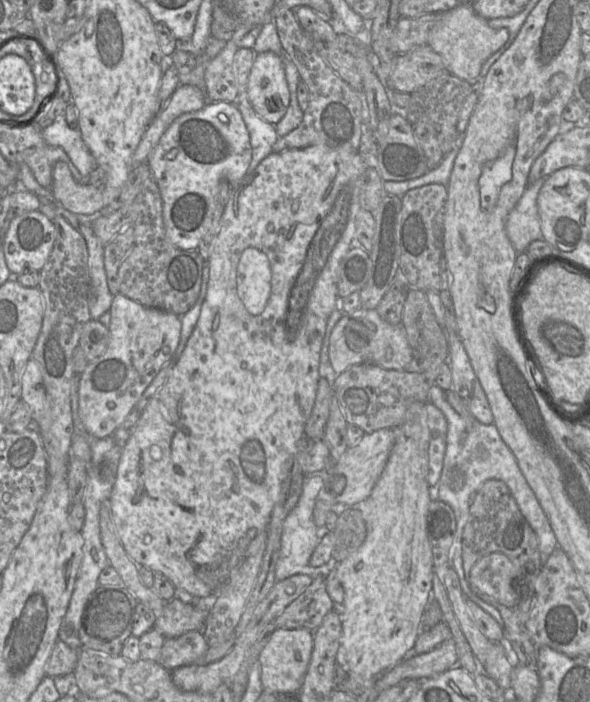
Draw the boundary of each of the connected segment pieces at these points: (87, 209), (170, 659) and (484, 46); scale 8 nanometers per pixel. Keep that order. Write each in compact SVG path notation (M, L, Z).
M64 161L54 165L51 193L58 205L77 215L99 215L105 208L103 189L78 183Z
M190 631L176 638L166 638L157 662L171 672L195 663L208 648L202 631Z
M462 4L437 14L437 21L430 30L427 45L441 56L448 73L474 84L484 62L508 40L508 29L491 28L487 22L490 19L478 15L471 4Z

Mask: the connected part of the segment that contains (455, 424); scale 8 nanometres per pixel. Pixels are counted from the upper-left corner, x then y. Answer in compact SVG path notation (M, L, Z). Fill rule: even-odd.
M431 384L428 401L442 411L447 421L447 445L443 468L435 486L437 486L438 500L448 504L454 511L457 520L456 534L462 533L468 521L471 495L476 493L485 481L501 480L510 489L522 515L537 536L540 562L543 565L558 548L556 537L533 490L523 476L514 454L502 440L496 426L485 425L479 421L467 424L447 401L445 391L435 384Z

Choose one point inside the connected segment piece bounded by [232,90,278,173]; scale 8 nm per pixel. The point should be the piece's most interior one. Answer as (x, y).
(263, 135)

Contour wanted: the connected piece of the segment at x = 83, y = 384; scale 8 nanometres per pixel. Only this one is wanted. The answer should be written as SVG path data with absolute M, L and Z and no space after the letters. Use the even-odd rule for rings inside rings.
M117 294L110 307L109 343L105 352L79 375L78 412L88 433L105 438L113 434L136 407L157 373L173 359L180 340L180 316L145 307Z

